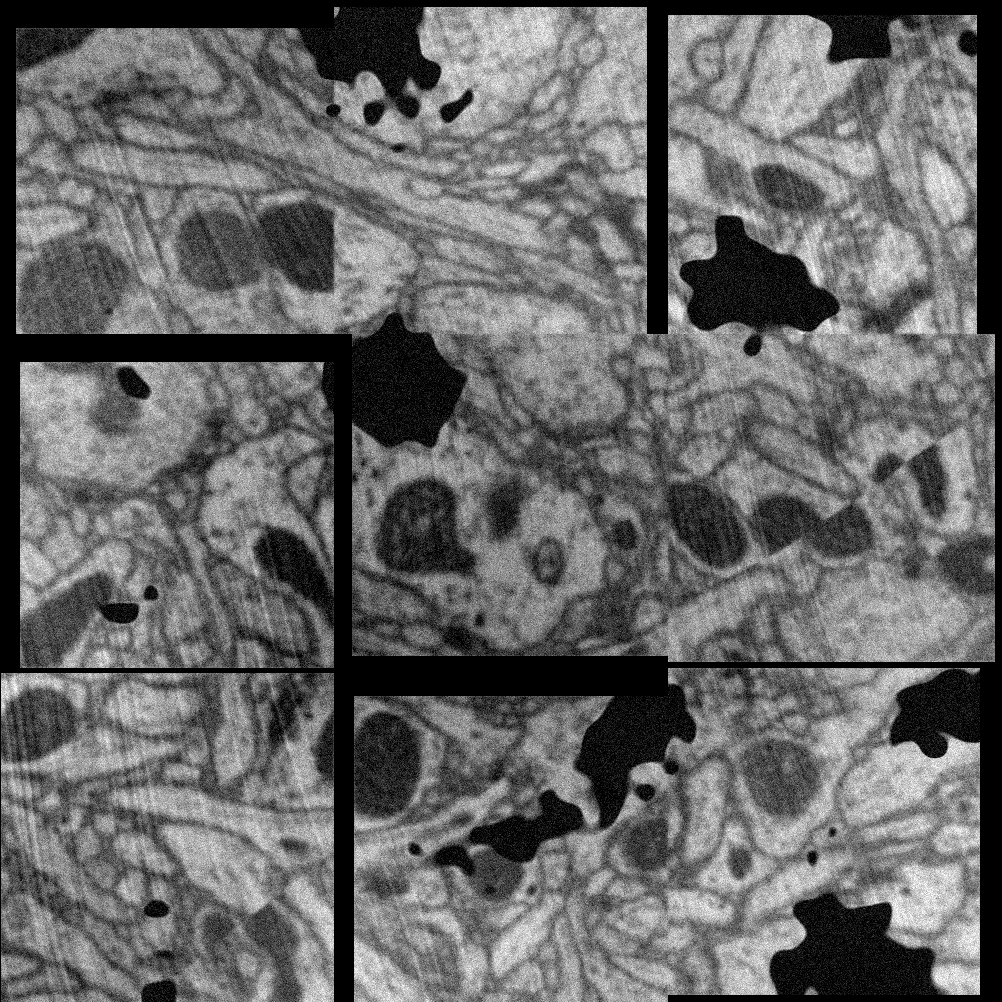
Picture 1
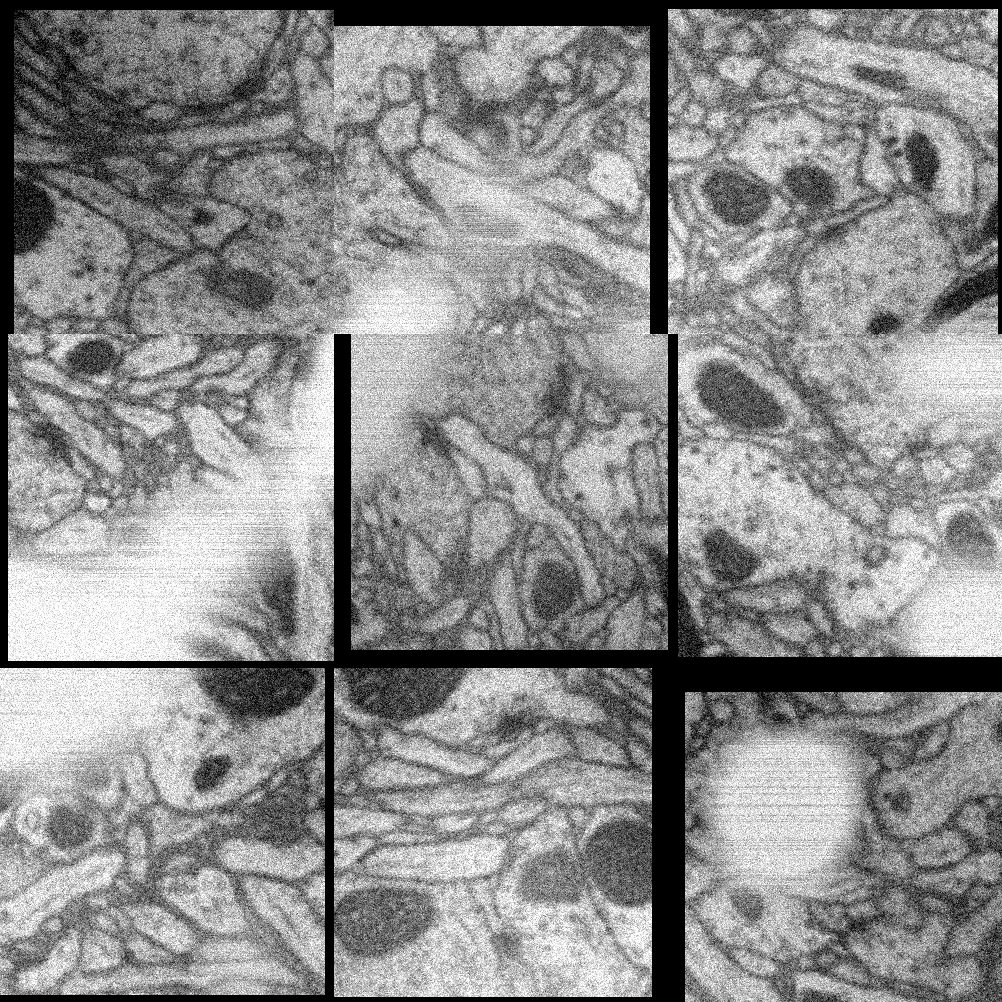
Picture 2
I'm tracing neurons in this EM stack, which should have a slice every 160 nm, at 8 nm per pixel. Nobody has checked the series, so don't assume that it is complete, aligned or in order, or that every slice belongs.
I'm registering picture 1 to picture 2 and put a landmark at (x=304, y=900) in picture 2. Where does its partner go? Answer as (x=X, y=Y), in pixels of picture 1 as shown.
(x=689, y=885)

